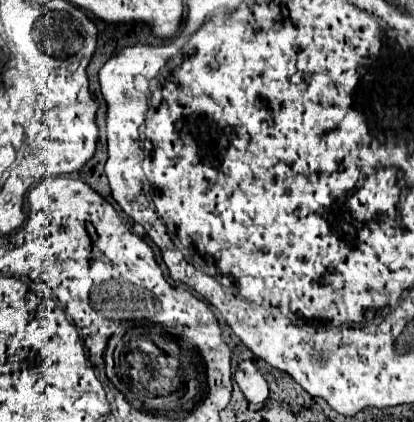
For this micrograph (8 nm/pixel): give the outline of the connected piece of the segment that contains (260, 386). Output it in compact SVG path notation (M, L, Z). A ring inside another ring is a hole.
M242 360L238 364L234 380L250 404L260 404L268 398L268 384L252 360Z

